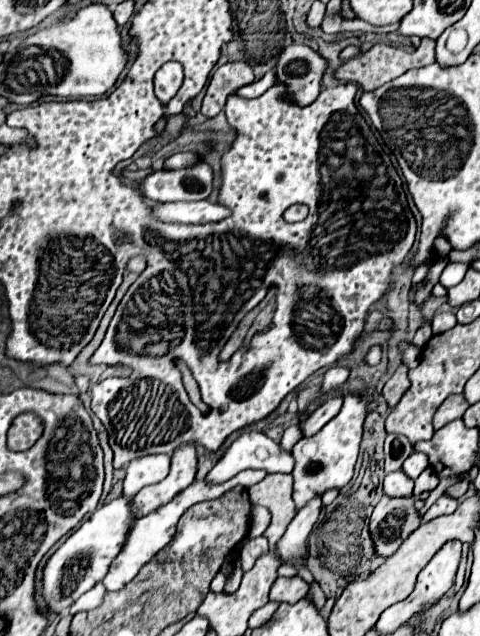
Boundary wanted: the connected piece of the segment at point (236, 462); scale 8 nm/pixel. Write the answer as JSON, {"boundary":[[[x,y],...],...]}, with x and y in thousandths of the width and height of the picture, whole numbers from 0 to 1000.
{"boundary":[[[504,678],[504,684],[467,709],[458,725],[433,744],[433,756],[463,759],[508,737],[550,737],[558,744],[608,744],[613,719],[542,678]]]}

